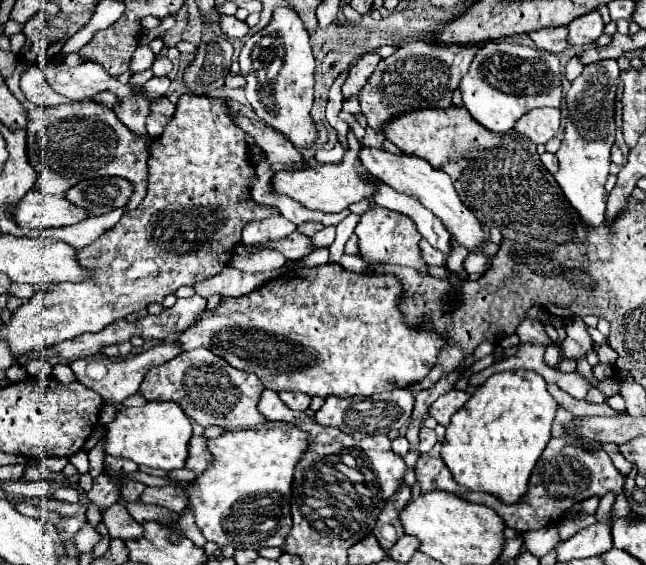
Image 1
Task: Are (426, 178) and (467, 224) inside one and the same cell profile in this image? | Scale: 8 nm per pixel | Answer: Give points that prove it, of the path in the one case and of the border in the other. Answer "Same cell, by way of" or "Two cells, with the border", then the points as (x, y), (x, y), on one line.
Same cell, by way of (436, 202)

